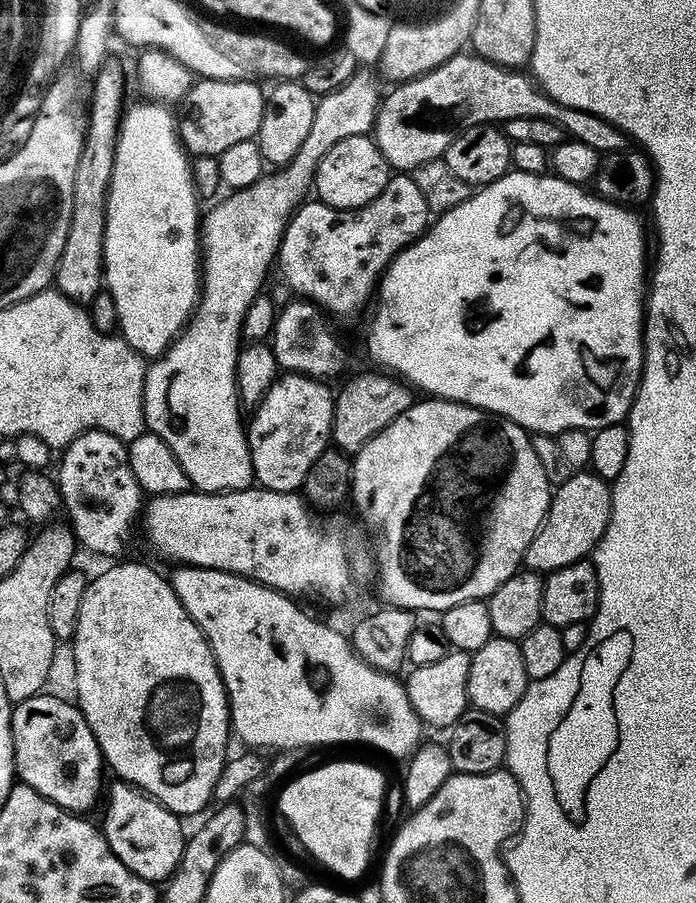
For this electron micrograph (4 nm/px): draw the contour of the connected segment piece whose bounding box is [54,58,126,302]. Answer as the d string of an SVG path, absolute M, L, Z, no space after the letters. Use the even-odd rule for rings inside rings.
M108 58L101 68L93 74L91 91L86 99L86 135L82 154L78 158L78 166L74 170L74 202L70 214L70 230L66 234L66 246L62 246L62 254L58 258L54 277L55 291L68 296L77 302L91 302L101 291L104 279L104 223L108 209L108 183L114 170L114 154L120 133L120 122L124 119L124 68L118 61Z

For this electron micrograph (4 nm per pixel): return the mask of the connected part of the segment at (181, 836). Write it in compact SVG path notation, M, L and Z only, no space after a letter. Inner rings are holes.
M115 782L107 785L102 831L110 850L134 875L149 882L167 881L182 858L186 832L180 829L181 817L161 806L139 788Z

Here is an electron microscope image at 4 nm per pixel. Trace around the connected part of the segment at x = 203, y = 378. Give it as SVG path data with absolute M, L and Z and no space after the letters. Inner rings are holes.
M360 70L338 90L319 97L316 102L314 126L310 126L306 142L302 142L298 154L294 154L291 162L273 171L276 172L273 176L265 174L250 186L229 191L228 197L221 204L214 205L209 212L207 209L203 217L200 225L202 287L200 299L196 301L196 311L184 331L168 345L164 355L153 359L144 373L144 423L147 431L162 438L162 442L166 442L170 450L174 450L174 458L182 462L182 470L186 470L193 489L202 492L227 492L253 487L248 433L245 421L240 421L242 405L240 395L236 393L236 353L242 347L244 315L250 302L254 302L254 298L261 295L260 286L264 282L264 271L271 260L273 263L277 259L285 223L291 220L293 212L305 203L304 191L313 187L322 158L326 158L329 150L342 142L342 138L367 136L373 131L376 112L380 109L382 99L381 81L377 80L370 73Z

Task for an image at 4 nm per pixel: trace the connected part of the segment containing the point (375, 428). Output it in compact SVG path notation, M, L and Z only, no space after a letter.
M371 370L348 380L335 393L332 405L331 443L345 454L359 452L374 434L378 434L398 414L402 414L414 403L414 392L405 381L384 370Z

